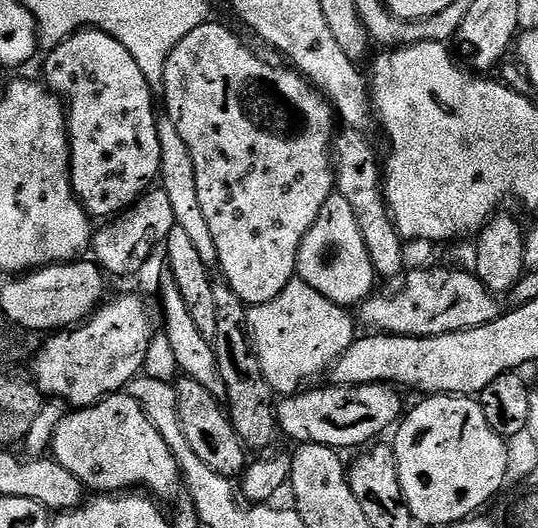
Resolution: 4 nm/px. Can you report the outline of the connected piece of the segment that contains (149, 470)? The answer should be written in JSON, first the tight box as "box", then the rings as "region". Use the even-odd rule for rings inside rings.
{"box":[50,391,185,503],"region":[[[127,391],[112,393],[86,409],[68,412],[53,435],[50,452],[65,471],[73,471],[88,490],[95,489],[91,491],[100,494],[140,489],[166,503],[185,489],[173,451],[169,451],[161,431],[153,427],[147,413]]]}

